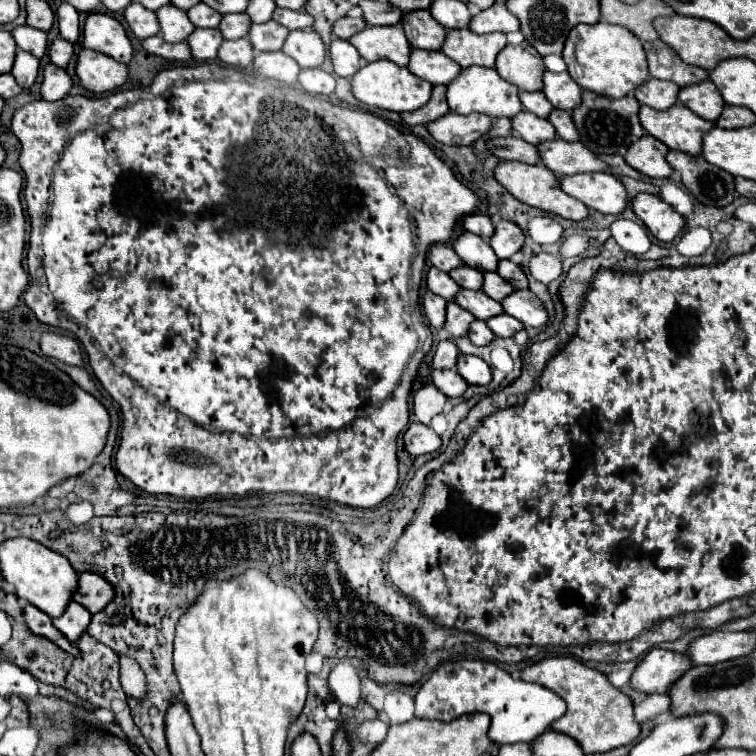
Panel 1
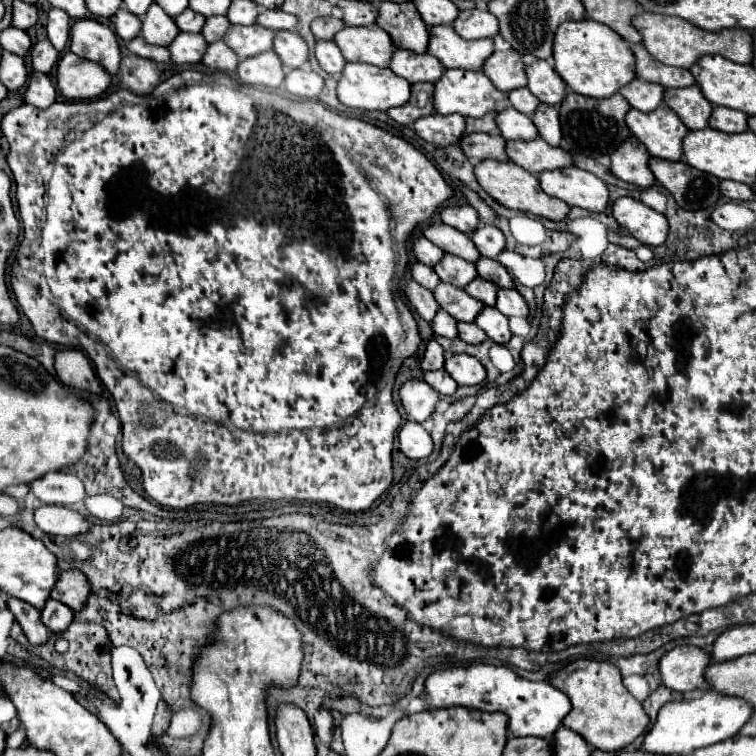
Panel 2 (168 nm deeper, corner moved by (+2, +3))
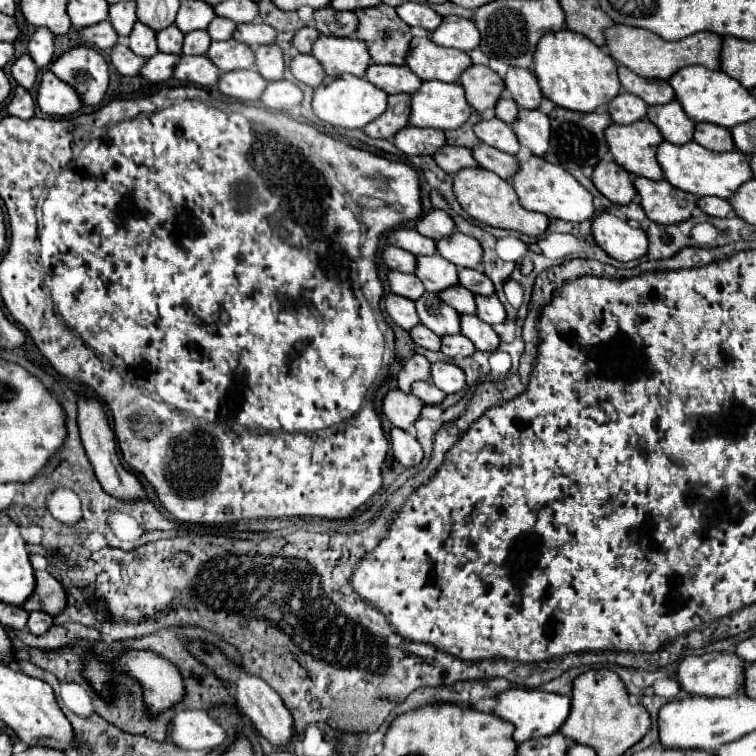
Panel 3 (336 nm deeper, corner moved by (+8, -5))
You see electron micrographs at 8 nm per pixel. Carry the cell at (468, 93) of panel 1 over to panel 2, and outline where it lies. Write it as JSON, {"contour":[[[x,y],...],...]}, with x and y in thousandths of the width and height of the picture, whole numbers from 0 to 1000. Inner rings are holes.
{"contour":[[[590,91],[574,110],[574,147],[582,152],[606,149],[611,155],[638,155],[672,126],[653,118],[638,94]]]}

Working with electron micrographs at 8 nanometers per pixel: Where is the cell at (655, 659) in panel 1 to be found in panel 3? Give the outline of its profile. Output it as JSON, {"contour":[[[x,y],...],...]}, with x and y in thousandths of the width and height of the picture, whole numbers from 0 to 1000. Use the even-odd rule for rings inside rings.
{"contour":[[[934,864],[929,869],[907,866],[894,885],[894,901],[915,922],[966,922],[981,911],[984,877],[971,864]]]}

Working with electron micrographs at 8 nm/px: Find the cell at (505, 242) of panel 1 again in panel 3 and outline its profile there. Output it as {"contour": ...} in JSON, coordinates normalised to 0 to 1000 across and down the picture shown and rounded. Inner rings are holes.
{"contour":[[[603,306],[598,313],[587,313],[587,316],[577,319],[577,327],[587,343],[593,343],[595,348],[601,348],[606,353],[630,356],[638,348],[640,329],[638,329],[635,319],[622,311]]]}

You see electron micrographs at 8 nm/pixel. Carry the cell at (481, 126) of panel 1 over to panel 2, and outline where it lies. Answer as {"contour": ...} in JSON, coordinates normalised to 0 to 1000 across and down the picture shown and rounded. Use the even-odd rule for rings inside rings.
{"contour":[[[579,149],[563,152],[548,163],[550,179],[577,194],[593,194],[606,189],[608,181],[614,179],[614,168],[616,168],[614,155],[606,152],[579,155]]]}

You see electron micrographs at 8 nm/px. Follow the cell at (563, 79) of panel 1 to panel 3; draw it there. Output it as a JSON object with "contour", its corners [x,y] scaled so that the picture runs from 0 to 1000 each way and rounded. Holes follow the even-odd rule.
{"contour":[[[672,91],[672,97],[667,99],[667,110],[677,131],[690,144],[712,144],[720,134],[720,123],[714,123],[709,99],[698,91]]]}

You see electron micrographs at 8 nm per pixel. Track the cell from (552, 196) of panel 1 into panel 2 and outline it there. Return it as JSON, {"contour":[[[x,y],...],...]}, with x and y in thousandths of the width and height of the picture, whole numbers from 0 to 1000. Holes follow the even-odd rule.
{"contour":[[[643,210],[638,216],[630,216],[627,231],[630,231],[630,239],[635,242],[635,247],[651,263],[656,263],[661,271],[667,271],[672,276],[683,276],[683,279],[690,279],[690,282],[701,282],[701,284],[709,284],[709,287],[728,290],[728,292],[743,292],[743,290],[749,290],[749,284],[754,279],[754,274],[746,266],[738,266],[733,261],[722,261],[717,255],[717,250],[712,250],[709,231],[696,229],[696,224],[688,224],[677,213],[664,216],[664,213]]]}

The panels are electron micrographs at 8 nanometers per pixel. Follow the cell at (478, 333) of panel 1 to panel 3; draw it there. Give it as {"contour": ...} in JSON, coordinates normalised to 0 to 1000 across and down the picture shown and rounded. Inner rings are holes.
{"contour":[[[606,440],[606,443],[587,443],[582,464],[595,475],[601,475],[601,472],[622,472],[630,464],[630,459],[619,446]]]}

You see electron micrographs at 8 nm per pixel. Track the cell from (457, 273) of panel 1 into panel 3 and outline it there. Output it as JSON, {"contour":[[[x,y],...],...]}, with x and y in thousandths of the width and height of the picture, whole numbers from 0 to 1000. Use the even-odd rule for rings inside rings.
{"contour":[[[582,337],[553,340],[550,364],[561,374],[563,385],[582,388],[585,382],[606,377],[608,372],[603,372],[603,361],[606,361],[606,353],[598,351],[595,345],[587,345],[587,340]]]}

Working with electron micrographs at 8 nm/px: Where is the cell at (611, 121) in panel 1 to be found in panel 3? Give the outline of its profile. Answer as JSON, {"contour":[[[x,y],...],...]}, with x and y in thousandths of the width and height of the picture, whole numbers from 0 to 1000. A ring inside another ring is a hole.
{"contour":[[[733,142],[728,149],[730,163],[730,181],[728,194],[735,200],[738,210],[743,216],[762,216],[767,221],[772,218],[788,218],[799,208],[804,208],[804,189],[799,189],[799,171],[810,163],[804,155],[804,147],[786,147],[786,149],[762,149],[754,144]]]}

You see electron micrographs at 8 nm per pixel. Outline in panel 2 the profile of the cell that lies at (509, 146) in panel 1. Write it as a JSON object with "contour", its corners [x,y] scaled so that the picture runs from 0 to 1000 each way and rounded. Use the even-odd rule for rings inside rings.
{"contour":[[[622,176],[608,184],[608,194],[614,205],[622,213],[640,213],[640,210],[656,210],[669,213],[667,202],[667,184],[664,181],[648,181],[643,176]]]}

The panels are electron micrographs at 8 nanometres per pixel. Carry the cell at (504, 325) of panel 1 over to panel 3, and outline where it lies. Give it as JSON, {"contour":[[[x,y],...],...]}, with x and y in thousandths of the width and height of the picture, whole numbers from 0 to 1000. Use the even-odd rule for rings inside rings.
{"contour":[[[611,417],[608,419],[608,433],[611,433],[608,440],[616,443],[630,456],[632,464],[651,467],[651,464],[659,462],[661,448],[659,448],[656,438],[648,430],[643,430],[640,425],[635,425],[635,419],[630,419],[630,417]]]}

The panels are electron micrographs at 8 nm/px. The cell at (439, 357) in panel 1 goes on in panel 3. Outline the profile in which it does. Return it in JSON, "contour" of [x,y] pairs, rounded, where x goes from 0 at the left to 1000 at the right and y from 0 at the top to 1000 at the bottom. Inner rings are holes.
{"contour":[[[545,470],[534,480],[534,485],[526,496],[526,512],[534,520],[542,520],[542,512],[548,504],[566,504],[569,501],[569,485],[571,485],[571,480],[561,470]]]}

